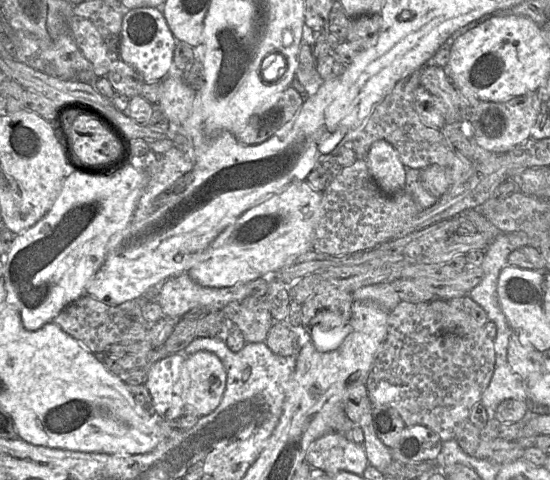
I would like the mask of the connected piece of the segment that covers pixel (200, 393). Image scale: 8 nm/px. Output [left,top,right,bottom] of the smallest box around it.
[185,351,227,417]

